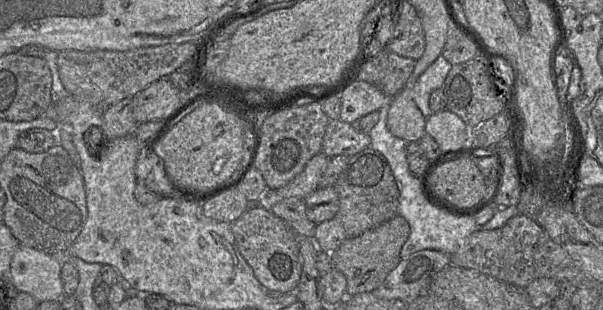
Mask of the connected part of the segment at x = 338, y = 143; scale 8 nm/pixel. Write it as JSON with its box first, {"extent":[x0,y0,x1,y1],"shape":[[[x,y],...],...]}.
{"extent":[322,119,370,158],"shape":[[[340,119],[329,120],[322,141],[322,152],[329,158],[337,155],[352,156],[370,146],[368,133],[356,131],[351,123]]]}

